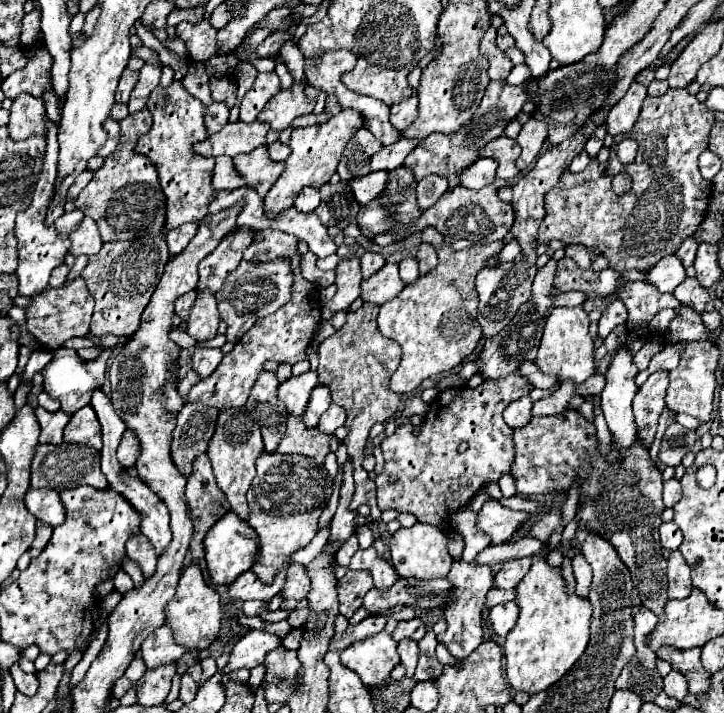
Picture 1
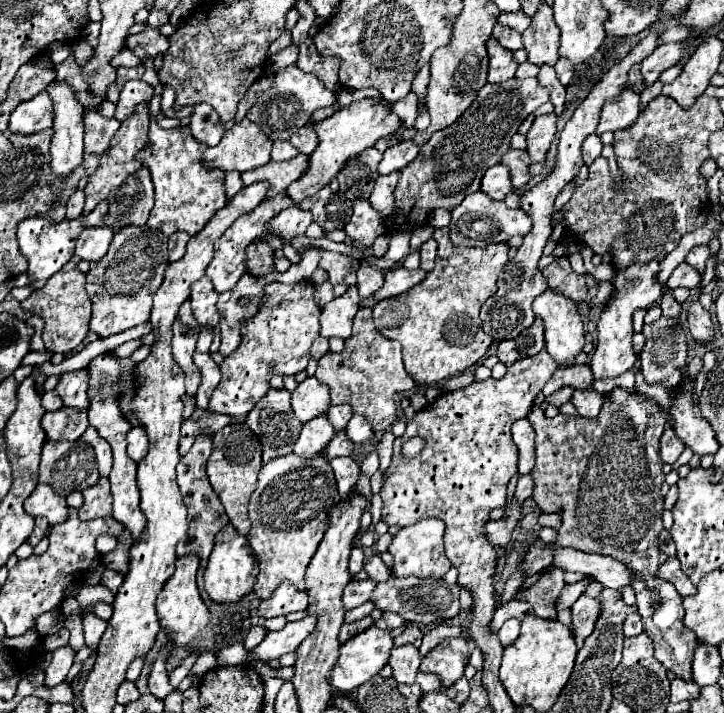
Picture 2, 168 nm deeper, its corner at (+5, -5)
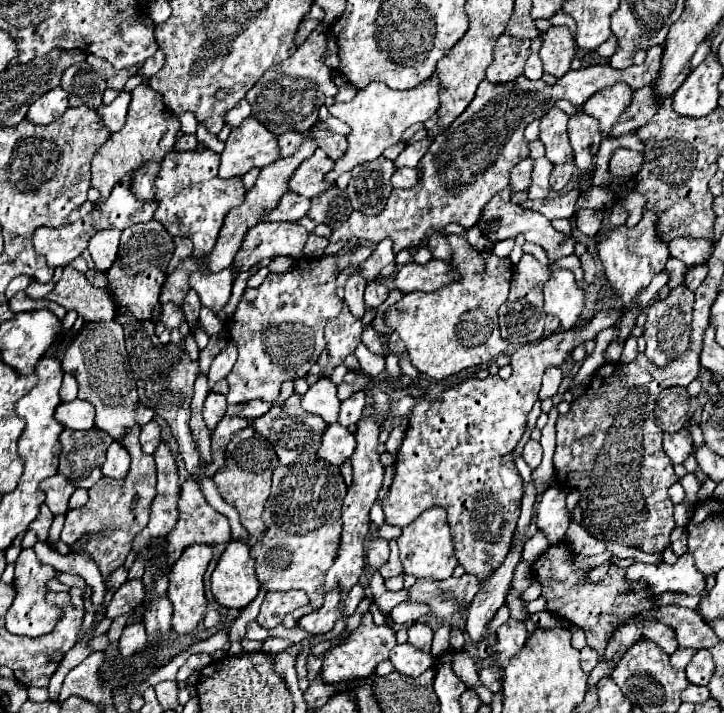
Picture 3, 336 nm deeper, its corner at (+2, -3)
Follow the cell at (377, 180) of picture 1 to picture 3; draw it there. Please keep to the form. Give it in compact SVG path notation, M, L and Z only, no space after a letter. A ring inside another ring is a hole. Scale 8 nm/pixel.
M403 167L403 169L395 171L395 175L391 177L391 185L393 187L411 187L411 185L417 183L417 179L419 179L419 171L417 169Z

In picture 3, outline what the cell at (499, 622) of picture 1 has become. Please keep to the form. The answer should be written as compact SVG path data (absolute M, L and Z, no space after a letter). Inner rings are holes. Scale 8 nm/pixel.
M509 619L497 629L497 641L499 641L499 657L501 661L509 661L527 641L529 633L519 619Z

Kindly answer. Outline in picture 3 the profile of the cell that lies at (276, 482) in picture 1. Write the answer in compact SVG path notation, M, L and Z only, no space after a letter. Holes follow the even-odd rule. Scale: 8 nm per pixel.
M301 453L299 461L285 467L279 465L273 471L271 495L263 513L265 533L263 539L251 547L261 587L267 591L303 589L309 595L313 609L323 605L323 577L337 555L345 493L347 487L339 467L321 461L317 455Z

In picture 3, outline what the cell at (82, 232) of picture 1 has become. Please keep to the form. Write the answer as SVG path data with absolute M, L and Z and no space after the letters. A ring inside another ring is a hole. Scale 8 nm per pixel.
M103 229L103 233L95 233L95 237L89 241L89 253L95 261L95 269L107 271L117 257L117 247L119 247L119 235L121 231L117 229Z

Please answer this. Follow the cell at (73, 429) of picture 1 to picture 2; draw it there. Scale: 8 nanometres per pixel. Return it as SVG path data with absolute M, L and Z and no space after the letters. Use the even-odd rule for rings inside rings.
M88 427L86 435L82 435L82 441L90 443L96 449L96 461L100 465L100 477L108 477L110 469L112 469L112 449L110 449L110 445L92 427Z

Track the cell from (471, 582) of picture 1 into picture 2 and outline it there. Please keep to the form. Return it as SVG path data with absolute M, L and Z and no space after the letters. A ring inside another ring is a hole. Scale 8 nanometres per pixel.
M466 637L444 639L436 645L420 663L420 671L438 675L442 687L452 687L460 677L464 677L464 667L468 665L468 641Z

